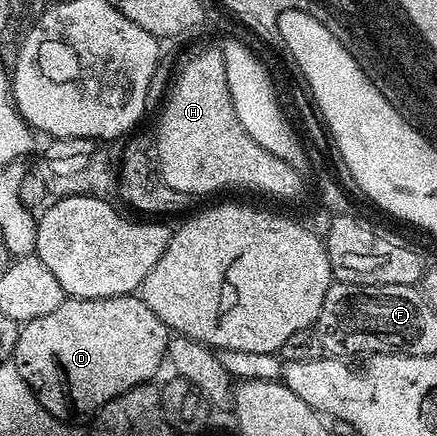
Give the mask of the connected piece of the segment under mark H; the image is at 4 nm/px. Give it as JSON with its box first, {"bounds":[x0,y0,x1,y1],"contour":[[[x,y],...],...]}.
{"bounds":[155,47,303,197],"contour":[[[217,47],[195,54],[182,67],[181,74],[178,75],[177,82],[165,101],[161,122],[157,125],[155,161],[167,187],[190,195],[213,193],[224,185],[242,185],[245,189],[258,189],[259,192],[270,193],[273,197],[293,197],[300,191],[303,178],[300,172],[294,170],[283,159],[277,158],[271,151],[264,150],[243,129],[232,105],[231,91],[228,90],[224,55]]]}

